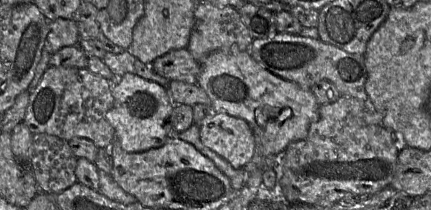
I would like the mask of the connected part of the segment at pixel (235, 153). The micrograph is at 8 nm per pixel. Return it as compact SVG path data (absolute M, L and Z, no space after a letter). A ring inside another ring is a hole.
M215 112L199 125L202 143L228 161L232 167L244 168L256 149L255 134L241 118Z

